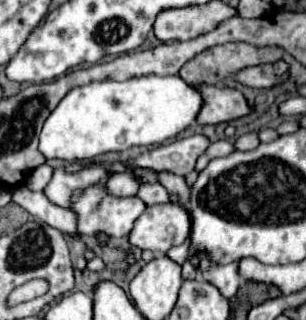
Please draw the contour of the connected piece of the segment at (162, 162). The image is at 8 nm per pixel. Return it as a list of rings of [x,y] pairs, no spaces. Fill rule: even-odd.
[[[193,135],[187,139],[179,139],[169,145],[161,145],[141,153],[135,159],[127,159],[125,167],[133,175],[133,167],[153,169],[153,171],[169,171],[175,175],[187,175],[195,169],[197,159],[207,151],[209,139],[205,135]]]

